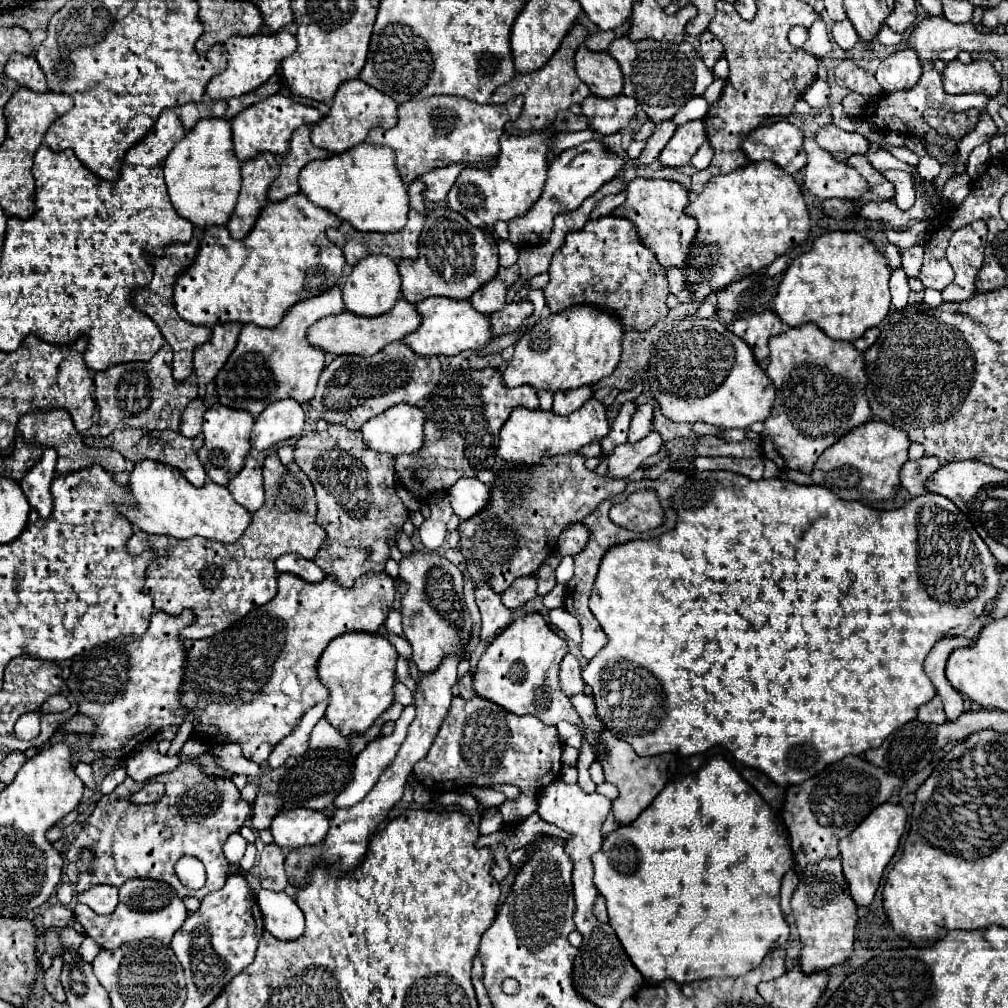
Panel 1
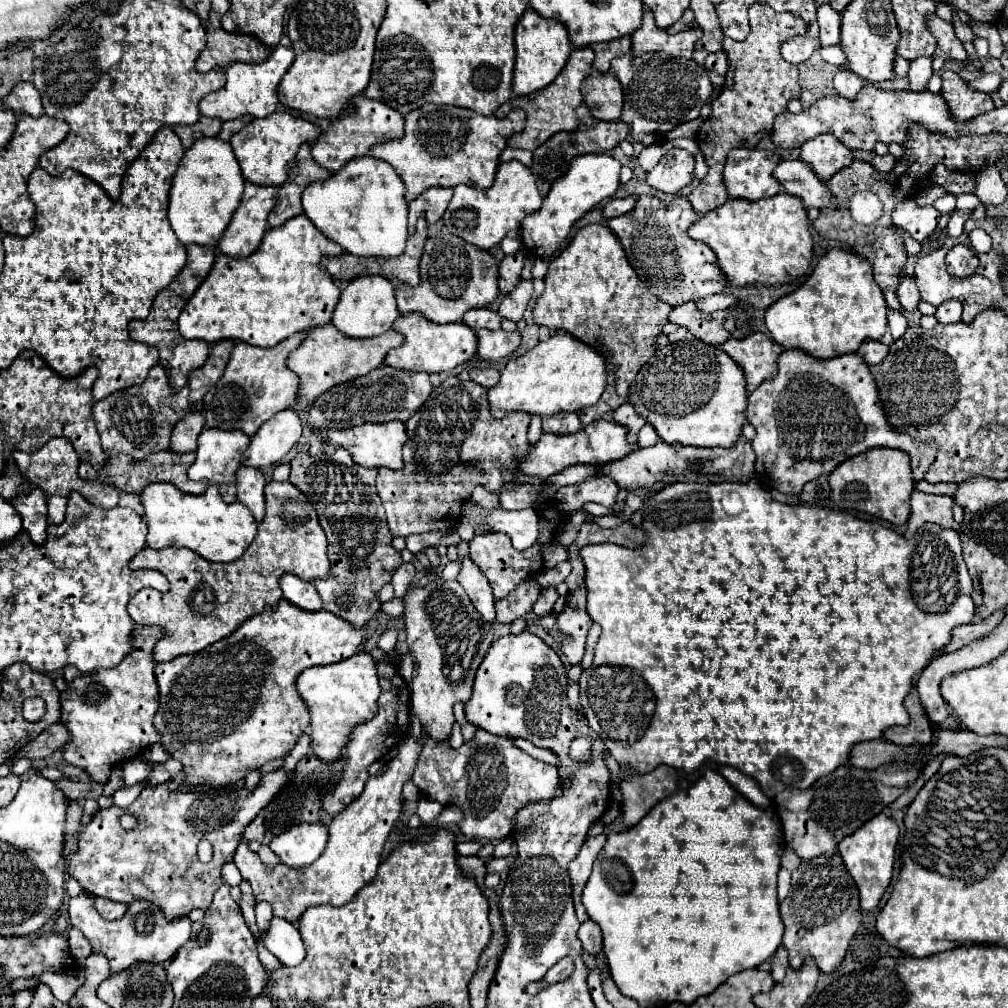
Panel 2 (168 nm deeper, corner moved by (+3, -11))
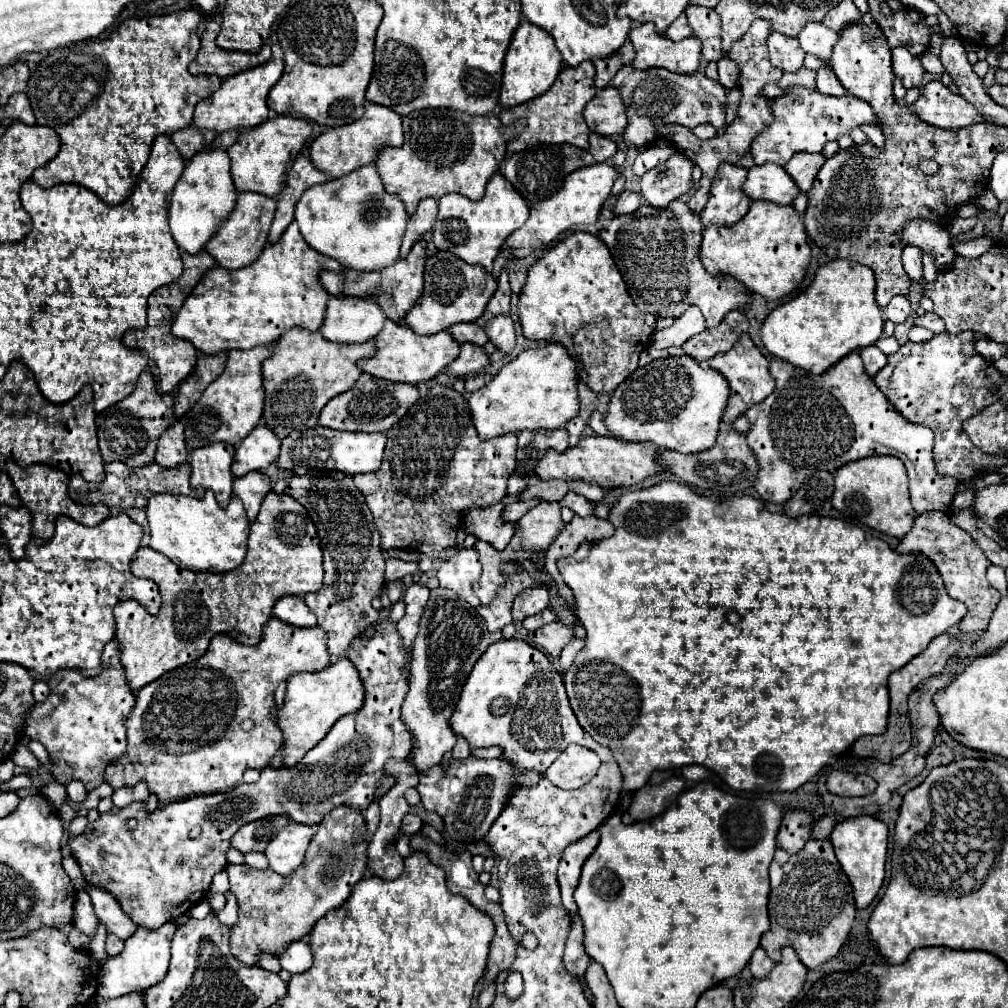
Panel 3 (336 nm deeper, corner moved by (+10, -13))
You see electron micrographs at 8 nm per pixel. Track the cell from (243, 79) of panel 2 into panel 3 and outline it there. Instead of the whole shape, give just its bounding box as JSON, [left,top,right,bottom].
[193,59,283,133]

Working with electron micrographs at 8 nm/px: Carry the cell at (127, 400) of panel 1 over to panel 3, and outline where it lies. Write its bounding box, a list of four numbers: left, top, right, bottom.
[97,371,175,467]

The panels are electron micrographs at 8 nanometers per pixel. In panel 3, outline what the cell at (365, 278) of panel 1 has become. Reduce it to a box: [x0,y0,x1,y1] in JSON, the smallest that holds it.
[319,297,385,343]

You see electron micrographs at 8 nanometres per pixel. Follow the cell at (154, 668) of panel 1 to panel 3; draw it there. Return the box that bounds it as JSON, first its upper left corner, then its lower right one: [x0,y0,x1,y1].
[25,641,135,791]

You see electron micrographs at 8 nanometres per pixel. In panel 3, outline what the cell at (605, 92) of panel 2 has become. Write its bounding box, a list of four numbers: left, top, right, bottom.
[583,87,627,137]

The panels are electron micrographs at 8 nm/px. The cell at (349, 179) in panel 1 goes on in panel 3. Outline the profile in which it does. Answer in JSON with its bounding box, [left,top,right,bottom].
[295,165,409,271]

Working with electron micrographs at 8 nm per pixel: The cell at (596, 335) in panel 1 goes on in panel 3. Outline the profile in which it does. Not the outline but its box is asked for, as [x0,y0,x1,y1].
[469,343,579,439]

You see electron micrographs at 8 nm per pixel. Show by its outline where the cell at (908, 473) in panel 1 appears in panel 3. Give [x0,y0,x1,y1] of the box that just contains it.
[897,511,1001,633]

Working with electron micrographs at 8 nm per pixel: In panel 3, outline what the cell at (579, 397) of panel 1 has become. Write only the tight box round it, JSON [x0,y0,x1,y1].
[515,429,569,477]

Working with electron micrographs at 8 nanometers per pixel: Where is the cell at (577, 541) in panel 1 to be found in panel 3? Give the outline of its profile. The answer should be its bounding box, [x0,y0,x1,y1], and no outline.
[511,587,549,621]

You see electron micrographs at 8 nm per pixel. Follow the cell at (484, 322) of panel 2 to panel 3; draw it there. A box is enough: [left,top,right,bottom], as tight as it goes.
[449,323,489,347]

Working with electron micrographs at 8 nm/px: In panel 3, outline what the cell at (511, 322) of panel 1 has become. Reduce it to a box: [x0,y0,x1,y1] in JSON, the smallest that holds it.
[447,343,489,377]

